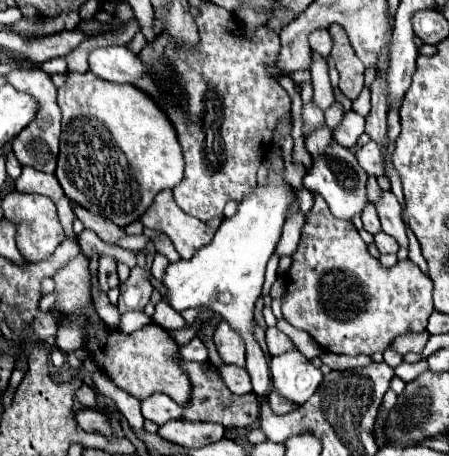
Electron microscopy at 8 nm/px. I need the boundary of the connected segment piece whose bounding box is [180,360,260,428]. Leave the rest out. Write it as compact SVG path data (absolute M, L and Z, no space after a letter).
M180 362L184 372L188 374L192 382L192 398L188 406L184 406L184 418L186 420L206 420L206 422L218 422L222 426L236 426L236 428L248 428L254 426L260 416L260 398L250 392L245 395L232 394L226 388L217 369L210 362Z

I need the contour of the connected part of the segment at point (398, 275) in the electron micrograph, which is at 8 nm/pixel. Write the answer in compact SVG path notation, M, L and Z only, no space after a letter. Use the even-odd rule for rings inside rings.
M318 192L314 194L314 206L306 214L302 226L298 250L292 254L292 266L286 278L286 296L282 298L284 318L300 330L306 330L326 352L332 354L374 354L384 352L386 346L402 334L424 332L432 306L432 280L412 262L404 260L392 268L384 268L376 258L366 250L364 240L360 238L356 226L350 220L338 220L330 214L324 198Z

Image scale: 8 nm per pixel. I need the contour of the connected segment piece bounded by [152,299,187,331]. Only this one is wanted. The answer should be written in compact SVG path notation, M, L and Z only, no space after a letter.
M164 299L155 306L155 313L152 319L169 331L181 329L187 325L181 313L176 312Z

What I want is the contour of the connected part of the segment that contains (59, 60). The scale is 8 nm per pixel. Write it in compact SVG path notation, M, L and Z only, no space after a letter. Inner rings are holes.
M57 57L41 63L40 69L48 74L62 74L67 69L65 57Z

